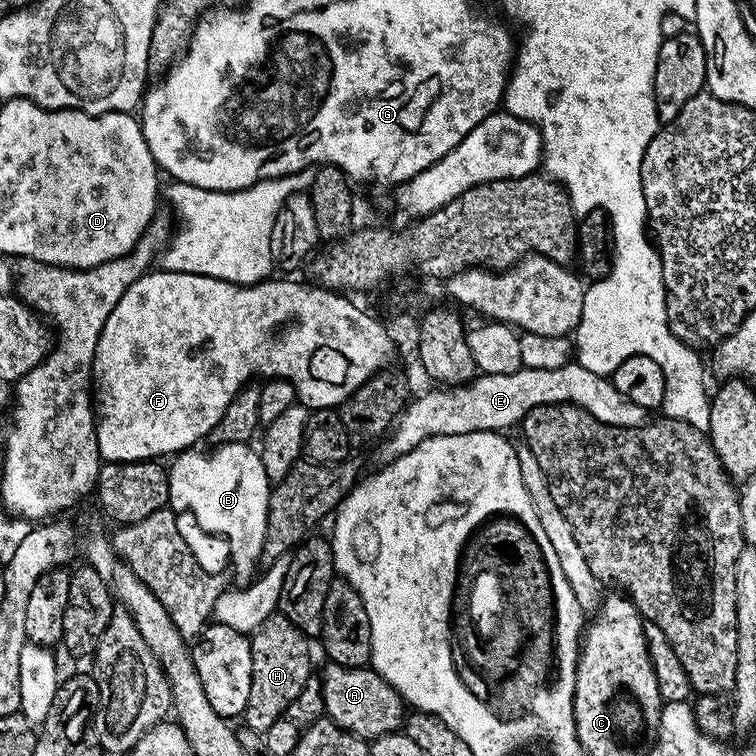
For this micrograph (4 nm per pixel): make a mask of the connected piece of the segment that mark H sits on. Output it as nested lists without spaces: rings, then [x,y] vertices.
[[[279,610],[266,618],[255,632],[251,633],[252,641],[252,685],[250,698],[246,710],[242,713],[242,720],[255,732],[263,734],[278,722],[278,718],[302,694],[302,686],[313,679],[312,648],[309,637],[304,635],[290,618],[283,616]]]

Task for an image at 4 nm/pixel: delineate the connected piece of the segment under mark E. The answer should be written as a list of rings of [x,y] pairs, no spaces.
[[[575,362],[560,364],[557,368],[525,366],[513,374],[481,373],[468,384],[433,389],[418,398],[413,397],[397,417],[391,434],[381,443],[381,461],[396,460],[430,437],[507,431],[506,428],[519,425],[524,416],[530,414],[530,410],[547,404],[573,404],[586,410],[586,414],[598,418],[598,422],[619,428],[637,428],[650,416],[649,409],[630,402],[630,398],[614,390],[609,377],[594,374],[594,370],[586,370],[586,366]]]

